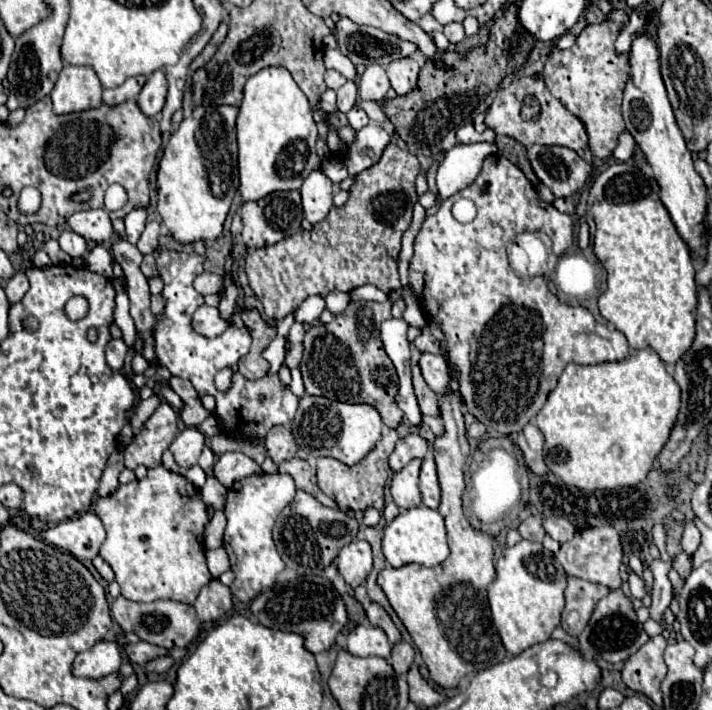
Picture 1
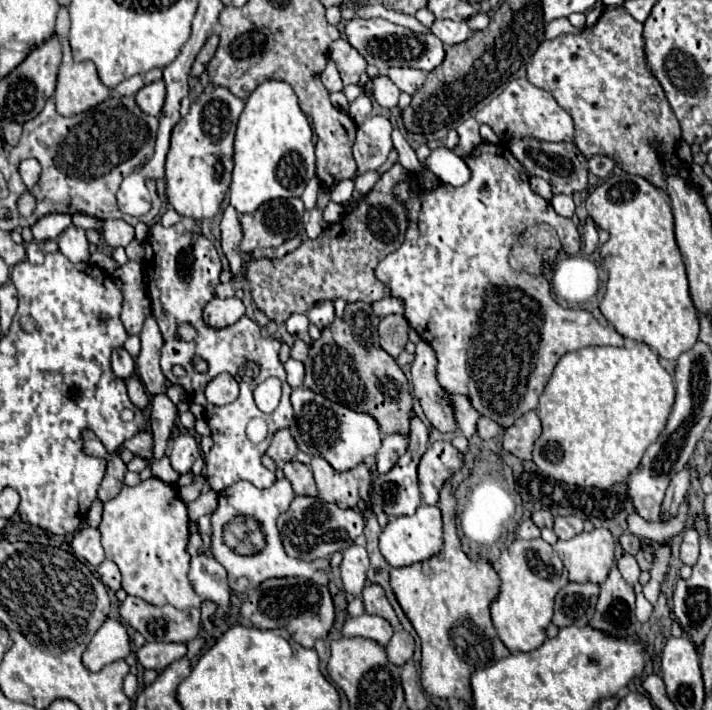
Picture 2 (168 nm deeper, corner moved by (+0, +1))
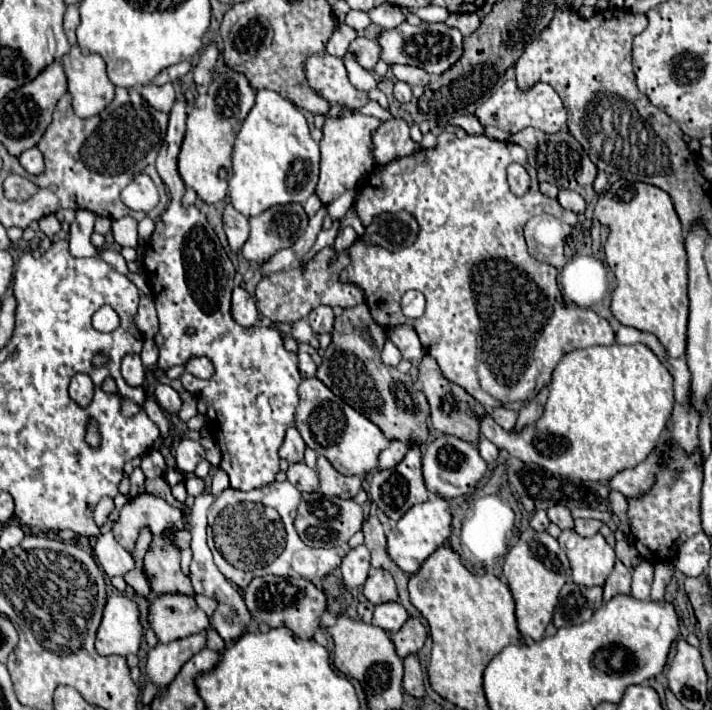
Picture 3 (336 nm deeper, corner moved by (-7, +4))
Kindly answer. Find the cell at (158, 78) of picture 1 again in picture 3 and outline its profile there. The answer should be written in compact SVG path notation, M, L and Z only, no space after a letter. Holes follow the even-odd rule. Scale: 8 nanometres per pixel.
M150 83L150 85L144 85L140 93L154 109L164 111L164 113L170 113L170 109L174 105L174 99L176 99L176 91L174 91L172 83L166 83L162 87Z

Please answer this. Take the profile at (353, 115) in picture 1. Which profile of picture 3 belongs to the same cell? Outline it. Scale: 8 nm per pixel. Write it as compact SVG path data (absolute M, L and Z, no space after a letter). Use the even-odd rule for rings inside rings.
M350 53L344 55L344 65L346 65L346 69L348 69L350 83L352 83L356 89L360 89L360 91L370 91L370 89L376 87L376 79L374 79L374 75L368 73L366 69L362 69Z

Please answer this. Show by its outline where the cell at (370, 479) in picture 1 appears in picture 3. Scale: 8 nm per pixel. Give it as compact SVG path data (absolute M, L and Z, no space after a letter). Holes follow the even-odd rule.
M318 457L316 465L318 477L320 477L320 491L330 497L340 497L340 499L354 499L358 489L362 487L362 479L358 475L340 475L326 457Z

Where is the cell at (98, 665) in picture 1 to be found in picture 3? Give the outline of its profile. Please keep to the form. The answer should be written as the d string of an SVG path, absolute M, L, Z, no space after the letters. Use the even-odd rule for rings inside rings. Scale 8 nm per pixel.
M108 593L104 617L96 635L98 655L130 655L138 653L142 639L142 625L138 621L138 607L124 595Z

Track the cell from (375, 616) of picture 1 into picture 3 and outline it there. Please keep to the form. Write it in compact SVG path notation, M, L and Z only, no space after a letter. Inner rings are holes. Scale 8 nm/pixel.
M384 569L372 571L368 581L364 583L364 595L372 605L380 605L380 603L390 603L390 601L398 601L398 593L396 593L396 583L392 579L392 575Z

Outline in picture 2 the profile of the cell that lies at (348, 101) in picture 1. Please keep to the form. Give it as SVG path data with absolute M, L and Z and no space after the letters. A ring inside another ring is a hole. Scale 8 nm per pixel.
M339 38L331 44L329 58L337 64L337 68L341 72L341 78L343 78L343 84L357 84L359 76L367 68L365 58L345 38Z

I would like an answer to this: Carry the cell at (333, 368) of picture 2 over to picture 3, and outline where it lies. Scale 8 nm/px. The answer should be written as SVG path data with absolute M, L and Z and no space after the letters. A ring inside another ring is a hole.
M362 303L346 309L340 317L336 317L332 343L322 353L322 363L316 371L316 377L342 401L374 421L388 439L424 445L428 439L428 401L422 391L412 387L408 373L382 363L380 353L386 339L386 329L372 317L368 305Z

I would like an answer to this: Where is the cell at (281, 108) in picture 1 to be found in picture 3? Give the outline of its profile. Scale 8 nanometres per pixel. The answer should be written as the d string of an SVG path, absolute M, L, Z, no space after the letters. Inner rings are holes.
M272 89L256 91L256 105L244 119L234 141L234 175L228 197L246 217L258 215L278 203L304 203L316 189L320 171L320 145L312 139L302 111Z

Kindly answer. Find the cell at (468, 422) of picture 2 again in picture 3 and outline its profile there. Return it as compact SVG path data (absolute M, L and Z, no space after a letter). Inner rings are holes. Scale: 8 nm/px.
M642 343L636 345L608 345L608 347L586 347L566 353L554 369L550 395L544 407L544 415L522 433L500 429L492 415L480 419L480 435L490 439L496 447L506 449L510 455L524 463L540 465L546 471L562 477L574 477L582 481L610 481L624 469L636 467L648 457L666 431L666 423L674 407L674 379L658 357Z

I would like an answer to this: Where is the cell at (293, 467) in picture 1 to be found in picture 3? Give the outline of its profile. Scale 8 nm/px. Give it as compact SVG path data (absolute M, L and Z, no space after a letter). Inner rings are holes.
M304 461L300 463L292 463L286 471L288 481L300 491L300 493L314 493L318 489L318 473L314 469L310 469Z

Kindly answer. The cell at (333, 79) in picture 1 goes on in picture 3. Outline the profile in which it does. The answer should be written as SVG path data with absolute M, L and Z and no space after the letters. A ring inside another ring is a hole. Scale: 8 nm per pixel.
M332 55L322 57L310 57L306 65L306 77L308 83L330 103L330 105L346 105L350 109L360 109L368 103L368 97L364 91L358 91L348 81L348 73L342 59L336 59Z

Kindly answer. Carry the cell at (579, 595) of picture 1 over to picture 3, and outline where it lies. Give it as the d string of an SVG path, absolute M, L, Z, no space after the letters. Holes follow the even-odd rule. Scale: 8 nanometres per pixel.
M566 583L560 591L558 605L554 611L554 625L580 625L590 621L596 609L602 607L602 587L582 587L576 583Z

